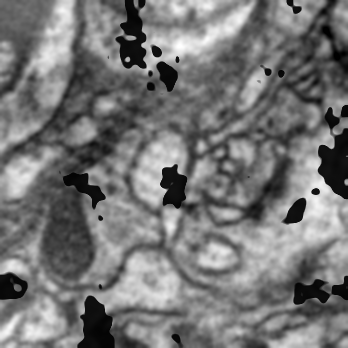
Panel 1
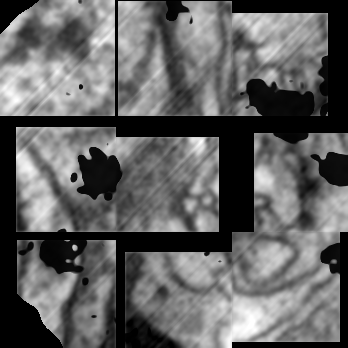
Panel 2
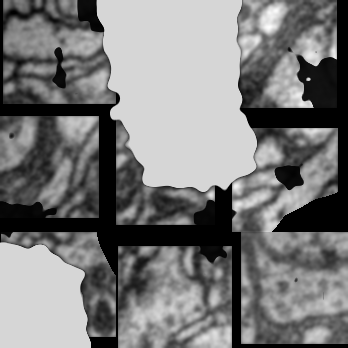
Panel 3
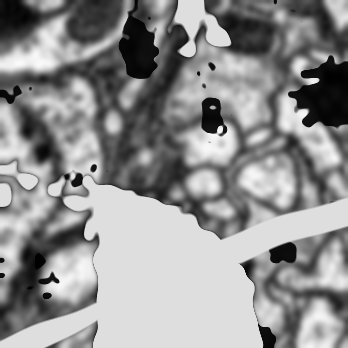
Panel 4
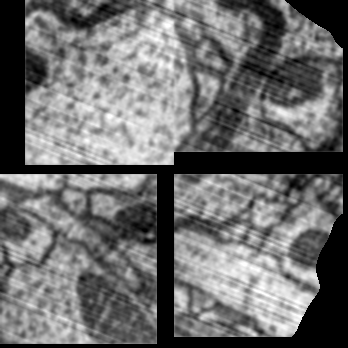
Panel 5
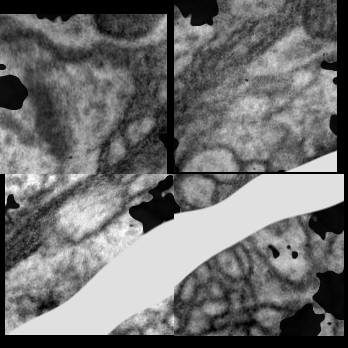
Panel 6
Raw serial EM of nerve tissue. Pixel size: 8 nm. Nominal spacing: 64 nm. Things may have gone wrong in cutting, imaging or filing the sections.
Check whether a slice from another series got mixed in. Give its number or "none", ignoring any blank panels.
5

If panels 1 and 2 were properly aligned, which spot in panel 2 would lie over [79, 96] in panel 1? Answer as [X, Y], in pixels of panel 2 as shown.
[89, 227]

